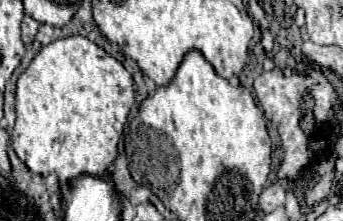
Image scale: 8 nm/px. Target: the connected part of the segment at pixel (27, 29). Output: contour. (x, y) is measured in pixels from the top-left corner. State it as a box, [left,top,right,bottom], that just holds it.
[21,16,39,44]

